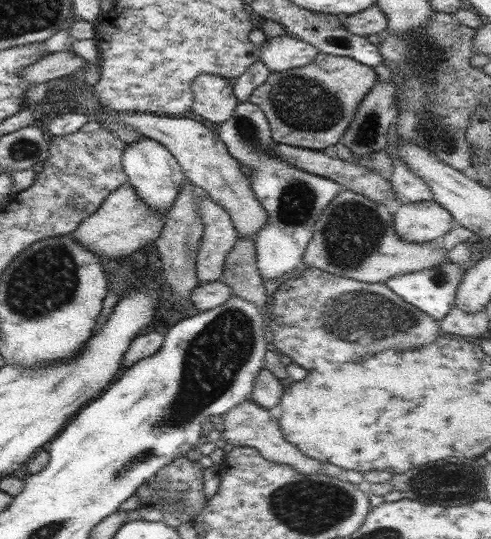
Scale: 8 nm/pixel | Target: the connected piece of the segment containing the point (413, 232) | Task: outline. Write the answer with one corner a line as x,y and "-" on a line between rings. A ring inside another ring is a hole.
432,200
406,202
394,215
394,229
402,241
439,241
451,230
451,213

